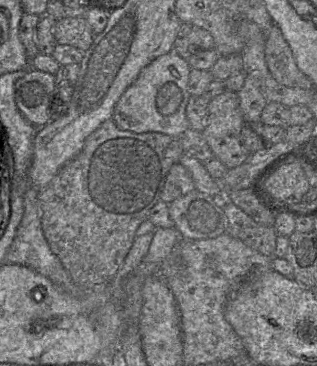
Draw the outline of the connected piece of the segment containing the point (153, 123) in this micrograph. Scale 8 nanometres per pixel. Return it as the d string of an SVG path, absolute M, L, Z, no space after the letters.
M174 51L151 61L116 103L112 117L116 125L135 133L158 132L179 138L189 128L186 106L191 96L188 91L190 70L187 60Z

